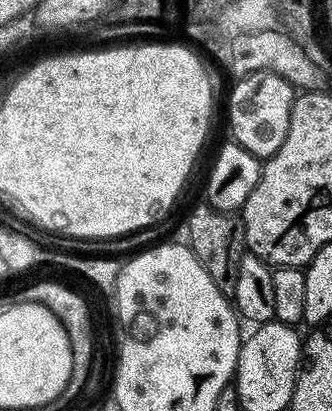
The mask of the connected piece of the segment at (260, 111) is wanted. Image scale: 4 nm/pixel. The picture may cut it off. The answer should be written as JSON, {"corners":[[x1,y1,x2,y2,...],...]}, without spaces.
{"corners":[[255,72,249,76,241,76,235,83,233,88,231,85,226,96,231,139,246,150,250,150,250,154,261,158,273,156,278,146,286,142,286,134,290,126,290,110,297,93,286,78,273,72]]}

